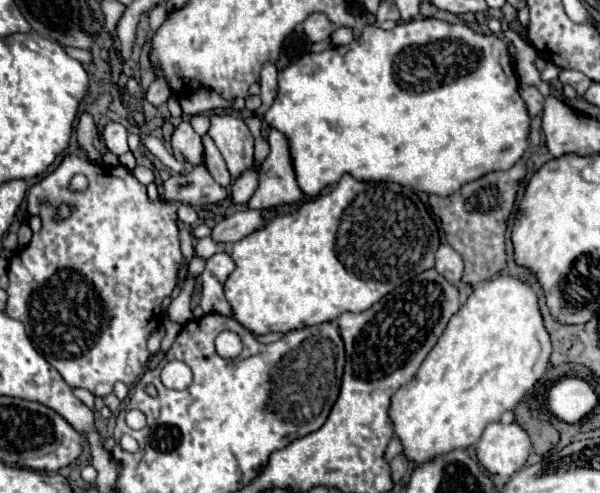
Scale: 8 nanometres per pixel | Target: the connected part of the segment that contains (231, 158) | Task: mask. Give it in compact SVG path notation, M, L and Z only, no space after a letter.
M210 113L208 135L214 139L216 147L226 159L232 179L240 177L242 171L252 167L254 163L252 133L240 117L226 113Z

